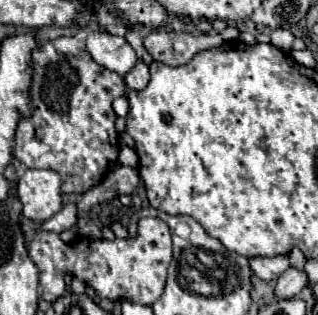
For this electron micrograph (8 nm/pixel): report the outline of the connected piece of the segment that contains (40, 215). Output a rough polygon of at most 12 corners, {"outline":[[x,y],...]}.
{"outline":[[56,170],[18,180],[22,214],[48,220],[62,208]]}

